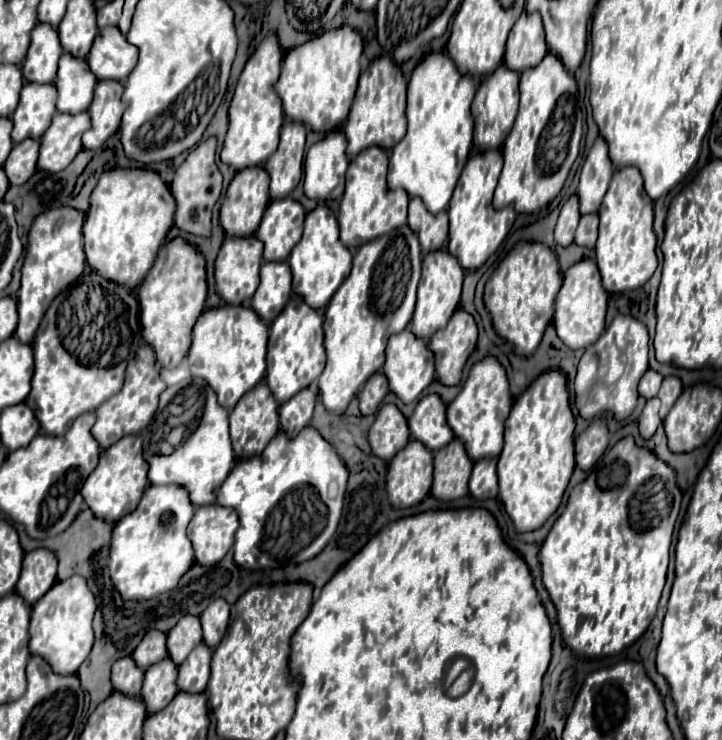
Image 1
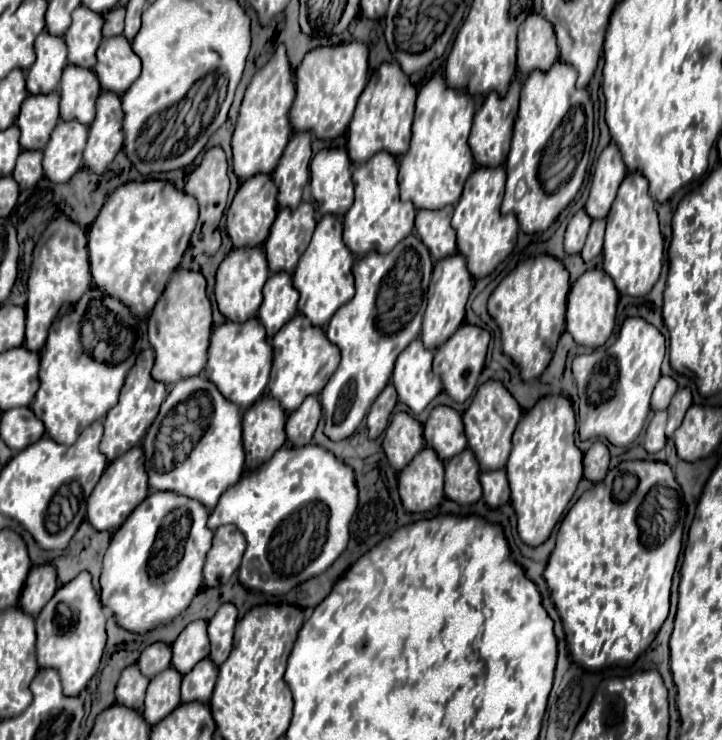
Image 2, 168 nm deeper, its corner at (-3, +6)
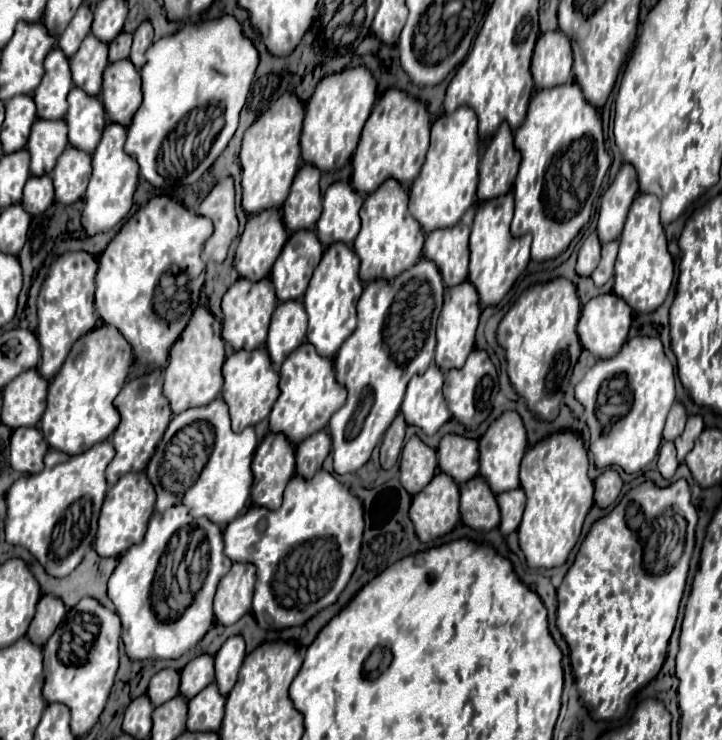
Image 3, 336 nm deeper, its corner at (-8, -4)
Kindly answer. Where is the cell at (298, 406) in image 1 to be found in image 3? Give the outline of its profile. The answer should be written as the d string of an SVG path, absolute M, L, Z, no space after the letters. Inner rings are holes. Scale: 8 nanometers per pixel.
M317 430L309 438L301 440L295 446L297 474L303 478L311 478L321 468L325 456L329 454L329 448L331 448L331 438L325 430Z

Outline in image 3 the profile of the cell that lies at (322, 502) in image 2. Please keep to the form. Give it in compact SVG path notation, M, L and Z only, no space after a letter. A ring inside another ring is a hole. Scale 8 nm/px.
M317 470L313 478L305 480L295 474L283 492L283 504L277 510L265 506L249 506L223 530L225 554L231 560L253 562L257 566L257 580L253 590L253 616L261 628L301 626L319 610L337 600L347 586L361 552L363 540L363 502L345 484L335 480L327 470Z

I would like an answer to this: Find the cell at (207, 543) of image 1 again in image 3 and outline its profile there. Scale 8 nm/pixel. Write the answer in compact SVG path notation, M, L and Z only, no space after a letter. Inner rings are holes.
M233 562L231 570L219 580L213 598L217 622L229 626L251 610L249 602L255 586L255 566L249 562Z

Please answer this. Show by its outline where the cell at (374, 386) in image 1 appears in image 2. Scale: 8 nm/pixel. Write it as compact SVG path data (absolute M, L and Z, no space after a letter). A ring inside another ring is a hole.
M388 384L384 388L384 392L374 400L372 408L370 408L370 414L368 414L368 430L370 430L370 438L376 440L378 436L384 434L384 430L388 428L388 422L390 422L390 414L394 410L398 402L398 396L396 396L396 390L392 384Z

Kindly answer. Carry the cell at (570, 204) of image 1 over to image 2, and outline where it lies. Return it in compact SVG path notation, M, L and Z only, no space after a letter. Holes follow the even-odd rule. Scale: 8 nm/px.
M584 210L574 214L574 218L568 224L566 236L564 236L564 250L566 250L566 254L572 256L572 254L580 254L582 252L590 224L592 224L592 218Z

